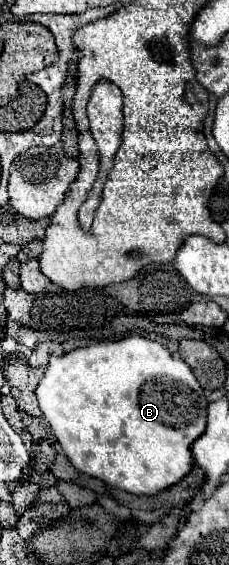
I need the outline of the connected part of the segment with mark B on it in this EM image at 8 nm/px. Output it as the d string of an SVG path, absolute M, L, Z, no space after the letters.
M127 335L119 341L103 341L103 343L95 343L91 347L81 347L81 349L75 349L67 355L61 355L61 357L51 357L49 365L47 365L47 373L45 377L41 379L39 387L37 387L37 399L39 399L39 409L43 411L43 415L47 417L63 453L69 457L69 461L73 463L75 469L79 469L81 473L89 475L89 477L95 477L95 479L101 479L103 483L111 485L111 487L117 487L121 491L127 491L127 493L133 493L133 495L157 495L169 487L173 487L175 483L179 483L193 467L195 459L191 457L191 445L197 437L203 435L205 427L207 427L207 397L205 397L205 391L201 389L197 377L193 375L191 367L179 357L179 355L173 355L165 345L157 343L157 341L151 341L147 337L141 337L141 335Z

